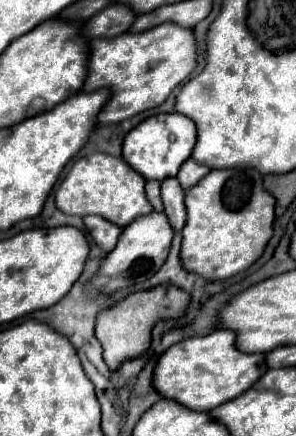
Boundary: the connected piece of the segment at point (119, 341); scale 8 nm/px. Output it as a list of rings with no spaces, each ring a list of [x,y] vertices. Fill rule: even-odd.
[[[159,285],[149,291],[133,293],[123,303],[97,315],[95,337],[103,345],[103,359],[111,371],[117,371],[125,361],[143,355],[151,347],[151,329],[161,319],[179,319],[189,307],[189,295],[173,285]]]

